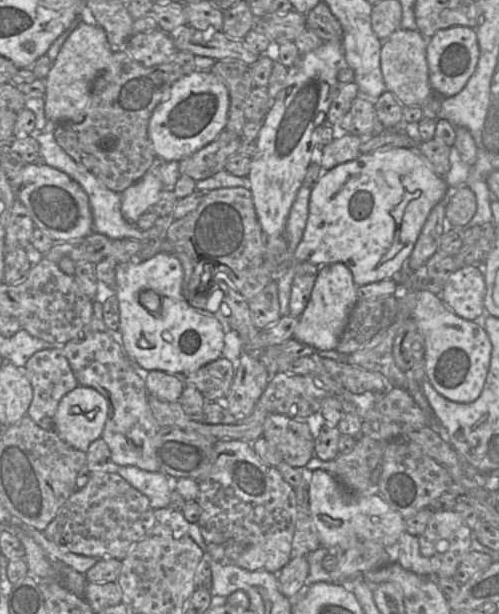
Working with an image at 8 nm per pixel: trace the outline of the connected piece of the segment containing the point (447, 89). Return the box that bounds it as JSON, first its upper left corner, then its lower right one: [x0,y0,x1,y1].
[426,26,479,98]

